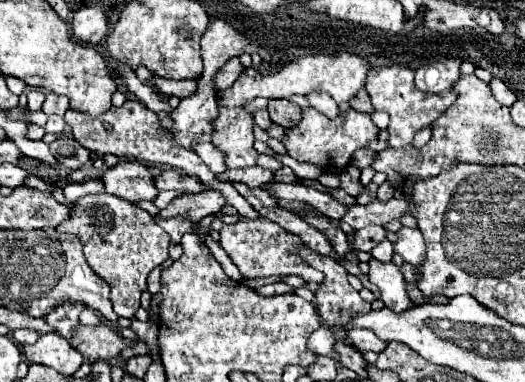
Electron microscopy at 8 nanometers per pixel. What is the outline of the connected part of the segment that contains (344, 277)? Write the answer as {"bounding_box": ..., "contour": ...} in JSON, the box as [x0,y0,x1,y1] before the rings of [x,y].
{"bounding_box":[298,245,370,333],"contour":[[[298,245],[298,257],[302,257],[308,265],[312,265],[314,269],[322,271],[324,273],[324,281],[318,283],[318,289],[314,293],[314,305],[316,305],[316,311],[318,311],[318,317],[322,323],[326,323],[328,329],[332,329],[334,333],[338,333],[340,325],[344,327],[350,317],[360,317],[360,315],[366,315],[370,313],[370,303],[366,303],[356,289],[352,289],[352,285],[348,283],[348,273],[344,269],[344,265],[328,255],[320,255],[316,251],[312,251],[308,245]]]}

